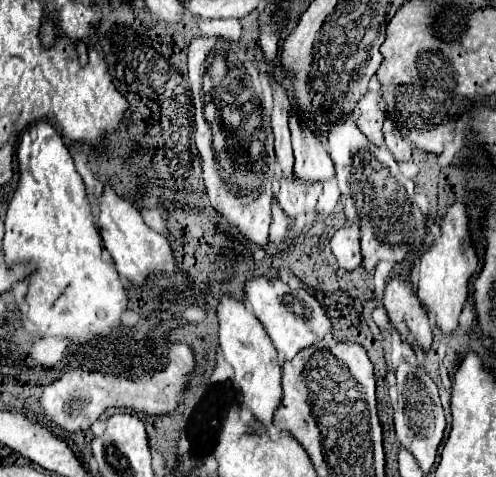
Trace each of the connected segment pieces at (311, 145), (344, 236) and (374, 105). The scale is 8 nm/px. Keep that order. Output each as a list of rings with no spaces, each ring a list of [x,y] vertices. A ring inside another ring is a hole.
[[[292,112],[290,116],[290,130],[292,130],[292,148],[296,158],[294,176],[306,184],[332,180],[334,164],[324,144],[316,138],[310,126],[296,112]]]
[[[344,226],[340,228],[332,240],[330,240],[330,248],[340,264],[340,268],[352,272],[360,266],[360,238],[358,238],[358,228],[356,226]]]
[[[368,90],[366,96],[358,102],[358,118],[356,124],[360,132],[376,146],[382,144],[382,122],[384,122],[384,108],[380,104],[380,92]]]

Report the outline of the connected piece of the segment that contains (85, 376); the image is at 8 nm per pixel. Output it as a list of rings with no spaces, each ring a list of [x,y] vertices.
[[[172,344],[168,354],[168,364],[162,372],[154,374],[152,378],[132,380],[118,380],[114,376],[104,376],[100,372],[86,372],[86,370],[70,370],[60,380],[44,388],[40,398],[40,408],[44,416],[52,420],[62,430],[90,430],[90,426],[98,420],[98,416],[106,408],[130,408],[140,410],[146,414],[168,414],[176,410],[180,398],[188,388],[188,376],[192,376],[196,368],[194,352],[186,344]]]

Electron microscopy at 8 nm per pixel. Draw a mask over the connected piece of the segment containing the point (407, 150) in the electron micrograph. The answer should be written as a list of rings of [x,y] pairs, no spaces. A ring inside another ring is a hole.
[[[386,138],[386,144],[390,148],[390,152],[394,154],[396,162],[402,164],[402,162],[408,162],[410,160],[410,154],[412,154],[412,144],[408,140],[396,140],[396,138]]]

